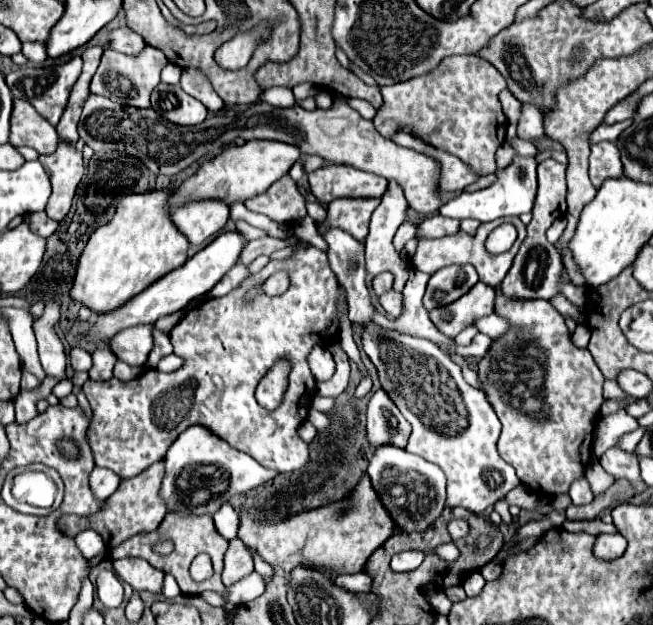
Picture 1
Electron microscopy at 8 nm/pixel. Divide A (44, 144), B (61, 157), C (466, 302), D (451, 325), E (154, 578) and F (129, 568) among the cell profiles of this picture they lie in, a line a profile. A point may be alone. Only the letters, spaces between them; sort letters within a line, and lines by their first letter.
A
B
C D
E F

